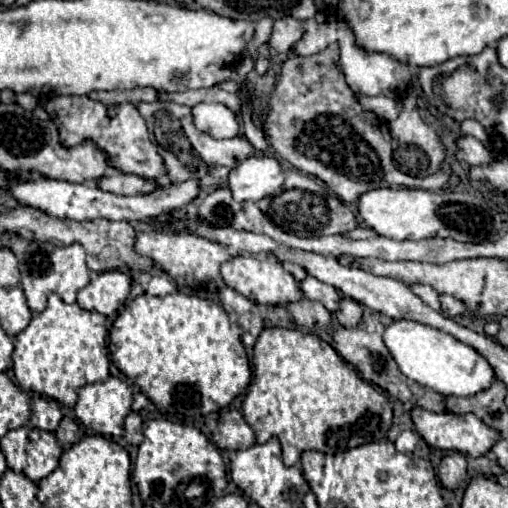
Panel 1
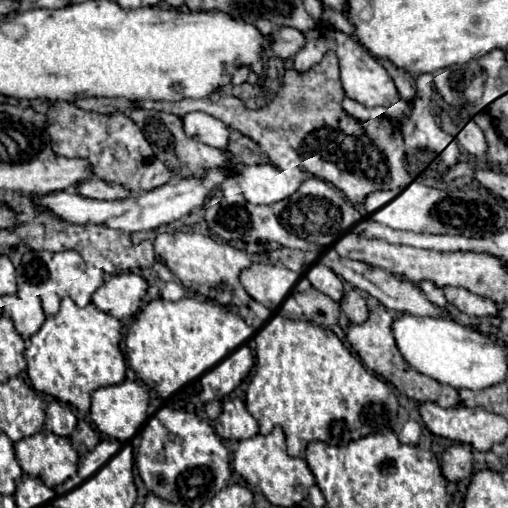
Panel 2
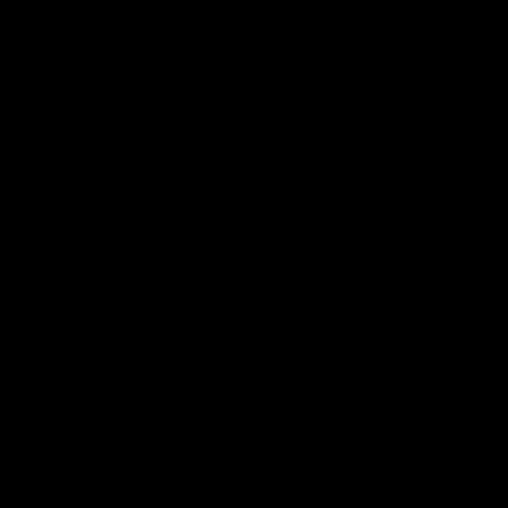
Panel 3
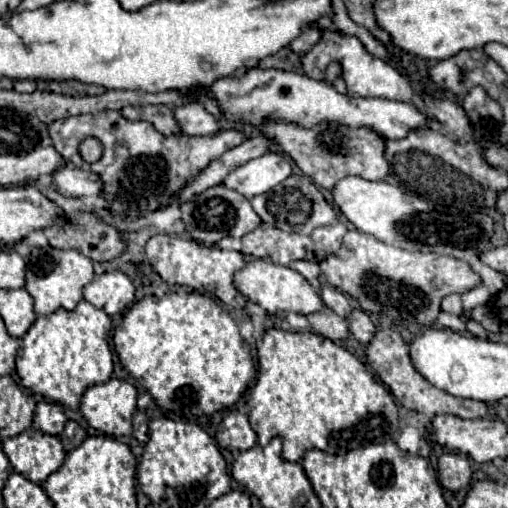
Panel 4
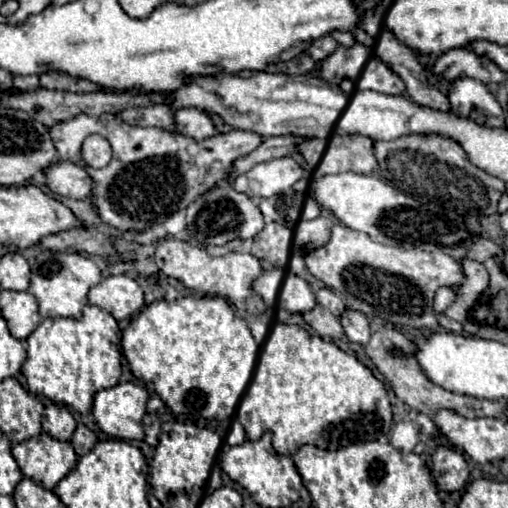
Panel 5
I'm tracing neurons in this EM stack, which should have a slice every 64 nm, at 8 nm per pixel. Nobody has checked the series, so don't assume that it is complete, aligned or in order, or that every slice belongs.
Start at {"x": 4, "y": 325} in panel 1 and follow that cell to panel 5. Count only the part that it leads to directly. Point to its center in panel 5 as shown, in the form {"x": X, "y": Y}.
{"x": 19, "y": 308}

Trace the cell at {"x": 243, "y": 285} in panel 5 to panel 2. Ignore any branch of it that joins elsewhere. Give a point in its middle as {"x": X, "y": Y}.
{"x": 212, "y": 268}

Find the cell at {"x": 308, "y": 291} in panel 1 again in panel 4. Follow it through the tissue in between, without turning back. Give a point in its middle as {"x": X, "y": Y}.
{"x": 332, "y": 297}

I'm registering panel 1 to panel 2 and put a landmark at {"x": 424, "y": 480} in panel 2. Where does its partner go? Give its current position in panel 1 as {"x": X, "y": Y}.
{"x": 420, "y": 489}

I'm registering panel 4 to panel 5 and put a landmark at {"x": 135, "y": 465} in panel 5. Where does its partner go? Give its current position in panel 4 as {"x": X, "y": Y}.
{"x": 125, "y": 461}

